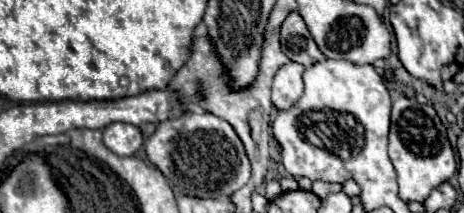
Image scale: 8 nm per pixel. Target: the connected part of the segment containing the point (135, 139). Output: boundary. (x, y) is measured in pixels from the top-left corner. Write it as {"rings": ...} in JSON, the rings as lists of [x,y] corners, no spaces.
{"rings":[[[112,123],[112,125],[108,125],[104,129],[102,141],[112,153],[116,153],[120,157],[134,155],[144,143],[140,129],[130,125],[130,123]]]}

